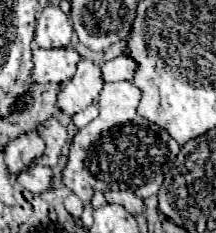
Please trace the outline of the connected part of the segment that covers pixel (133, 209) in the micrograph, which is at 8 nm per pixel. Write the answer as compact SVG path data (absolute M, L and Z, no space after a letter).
M109 190L105 194L105 198L107 198L107 202L115 202L115 204L125 206L127 212L131 212L133 216L143 210L143 200L137 198L133 192L127 192L127 190L125 192L121 192L121 190Z

